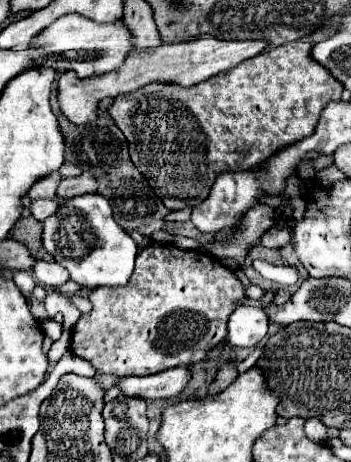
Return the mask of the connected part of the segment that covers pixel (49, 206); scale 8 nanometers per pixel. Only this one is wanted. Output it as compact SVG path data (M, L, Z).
M32 200L30 202L30 212L36 220L44 220L48 216L52 216L58 208L56 200Z

